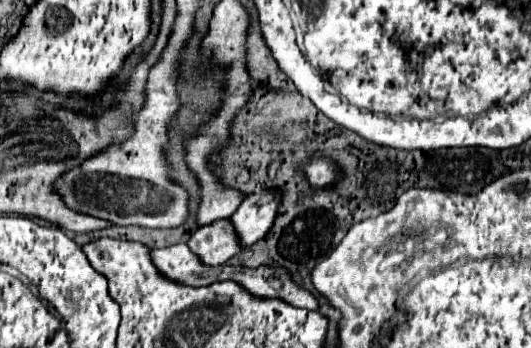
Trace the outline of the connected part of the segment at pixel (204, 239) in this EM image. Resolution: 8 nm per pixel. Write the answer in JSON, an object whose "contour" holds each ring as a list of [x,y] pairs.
{"contour":[[[220,218],[208,226],[200,226],[188,240],[188,246],[210,266],[228,262],[244,248],[230,218]]]}

